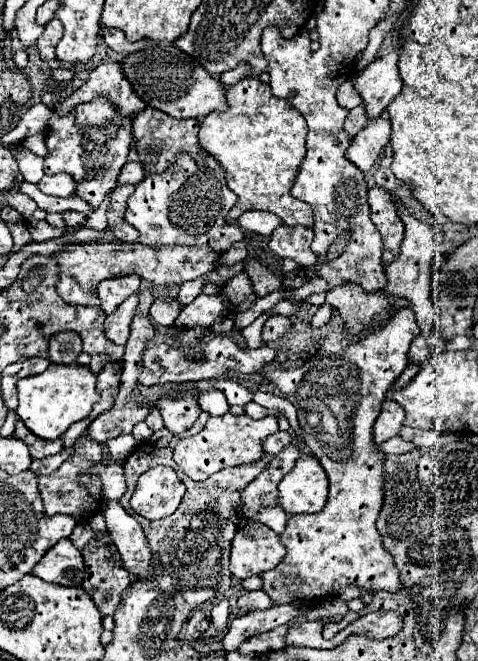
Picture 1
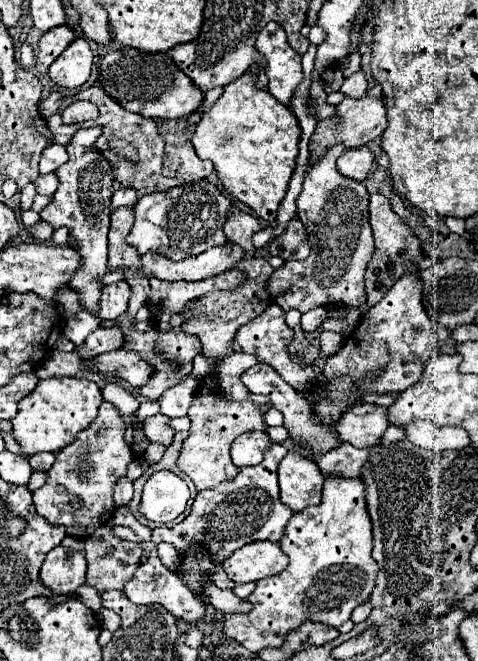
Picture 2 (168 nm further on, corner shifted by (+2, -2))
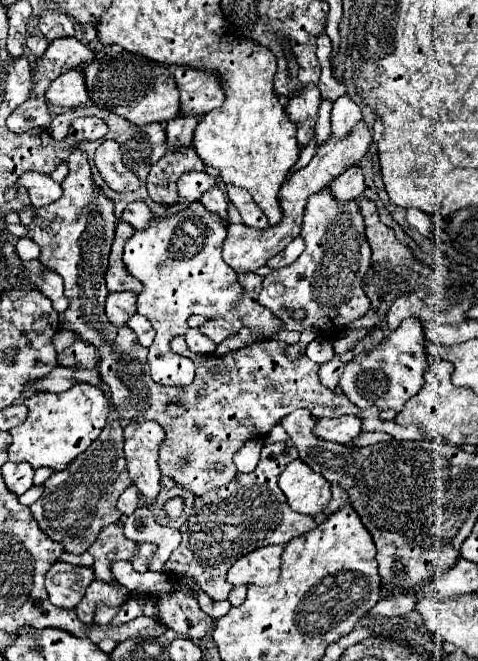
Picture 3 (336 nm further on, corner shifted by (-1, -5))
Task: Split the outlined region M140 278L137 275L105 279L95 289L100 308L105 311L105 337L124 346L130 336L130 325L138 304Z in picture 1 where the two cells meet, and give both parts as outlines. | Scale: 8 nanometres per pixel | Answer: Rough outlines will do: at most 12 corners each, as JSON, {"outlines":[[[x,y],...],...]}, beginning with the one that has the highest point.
{"outlines":[[[137,275],[105,279],[95,289],[105,315],[138,295]],[[138,295],[123,301],[105,317],[105,337],[124,346]]]}

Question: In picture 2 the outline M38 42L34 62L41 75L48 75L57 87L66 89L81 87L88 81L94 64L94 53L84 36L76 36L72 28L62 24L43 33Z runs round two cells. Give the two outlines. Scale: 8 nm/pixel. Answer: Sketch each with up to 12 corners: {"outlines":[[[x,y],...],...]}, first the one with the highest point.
{"outlines":[[[66,24],[43,33],[34,60],[48,75],[76,33]],[[76,36],[51,63],[48,78],[61,88],[81,87],[94,53]]]}

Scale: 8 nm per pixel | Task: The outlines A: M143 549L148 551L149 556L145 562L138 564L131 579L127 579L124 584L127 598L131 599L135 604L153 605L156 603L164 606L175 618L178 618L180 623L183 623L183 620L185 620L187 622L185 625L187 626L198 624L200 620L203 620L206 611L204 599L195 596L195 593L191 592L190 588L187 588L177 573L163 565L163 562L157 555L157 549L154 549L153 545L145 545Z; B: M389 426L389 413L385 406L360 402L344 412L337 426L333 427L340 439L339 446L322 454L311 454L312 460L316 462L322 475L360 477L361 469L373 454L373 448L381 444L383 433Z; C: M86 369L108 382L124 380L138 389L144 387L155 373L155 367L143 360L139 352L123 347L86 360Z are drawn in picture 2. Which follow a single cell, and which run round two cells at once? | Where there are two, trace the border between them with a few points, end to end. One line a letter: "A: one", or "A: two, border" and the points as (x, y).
A: one
B: two, border (340, 441), (348, 441), (357, 448), (372, 448)
C: one

